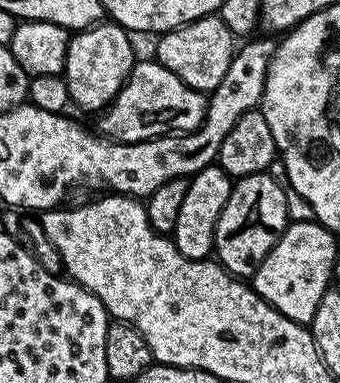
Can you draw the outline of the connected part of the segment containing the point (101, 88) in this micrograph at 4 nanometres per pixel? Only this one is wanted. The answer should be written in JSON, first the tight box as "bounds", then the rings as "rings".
{"bounds":[63,20,137,112],"rings":[[[104,20],[90,30],[81,30],[70,35],[63,74],[72,103],[76,107],[79,105],[83,110],[102,112],[114,102],[137,61],[135,50],[131,47],[131,38],[128,31],[111,20]]]}

